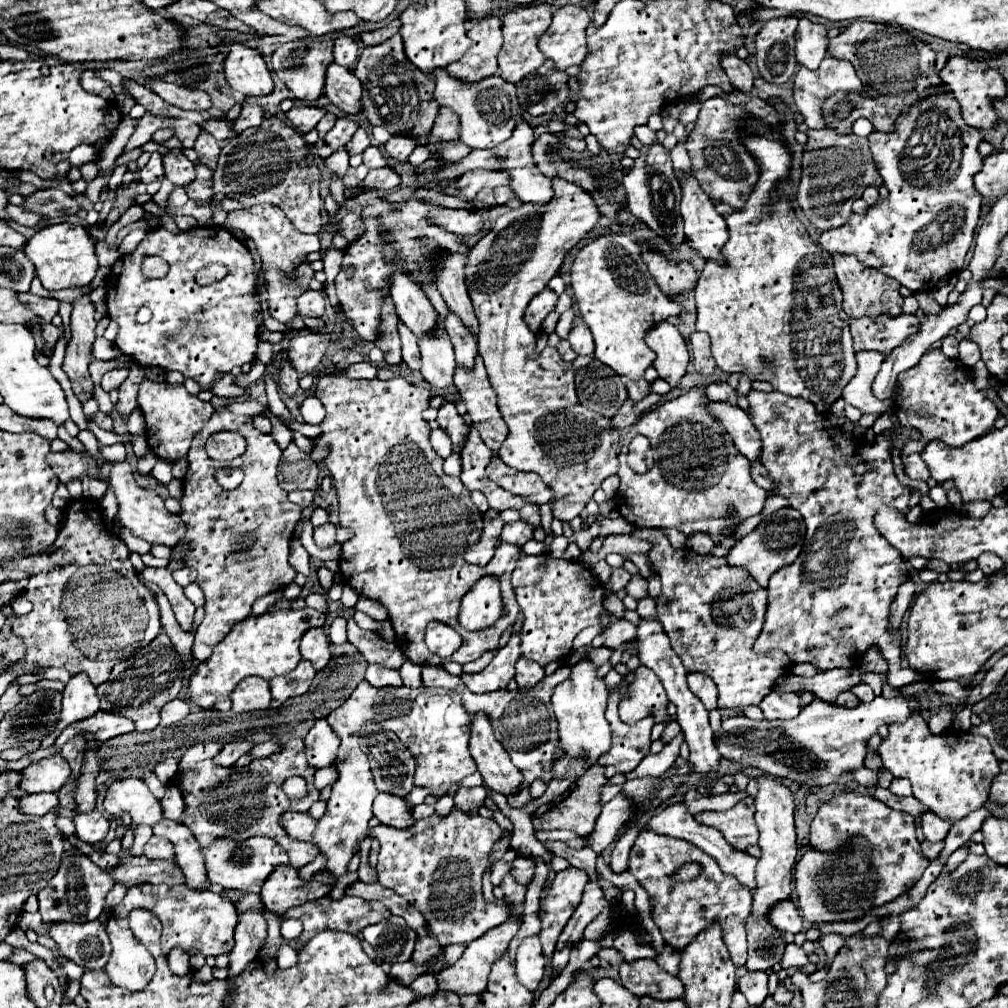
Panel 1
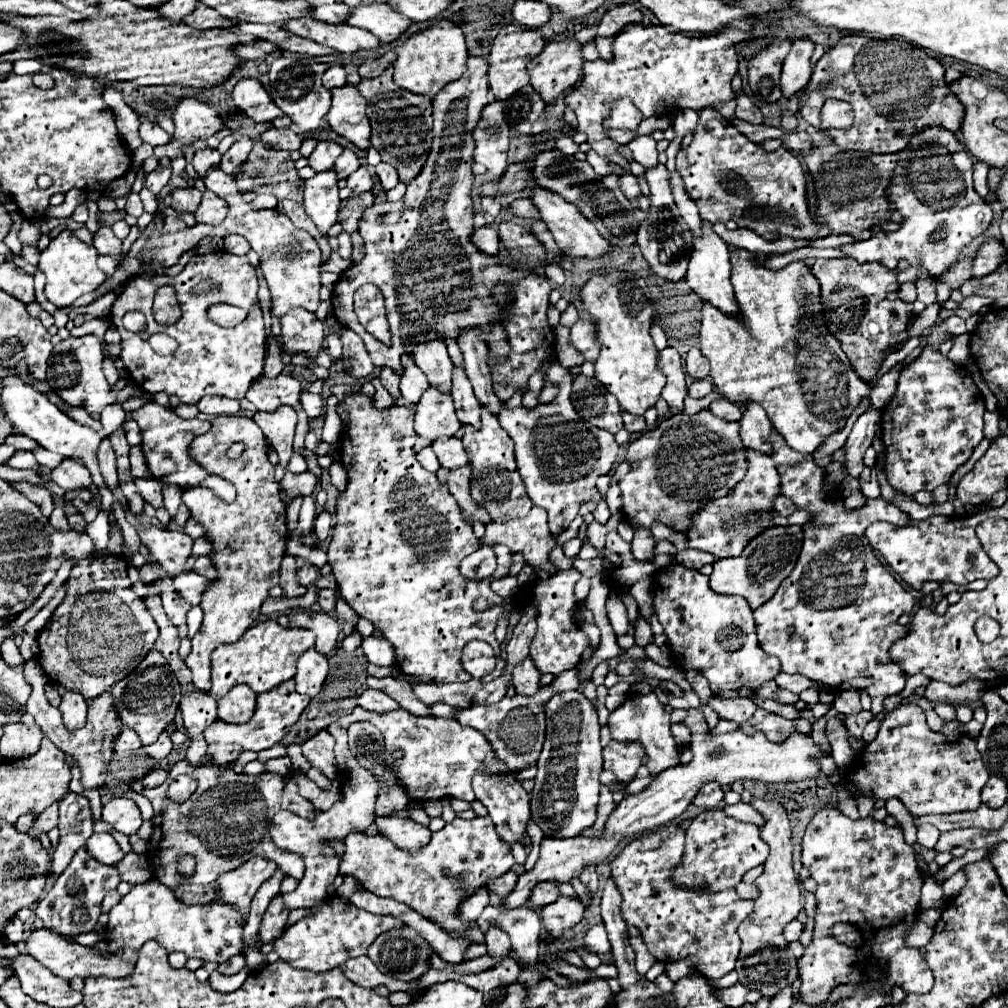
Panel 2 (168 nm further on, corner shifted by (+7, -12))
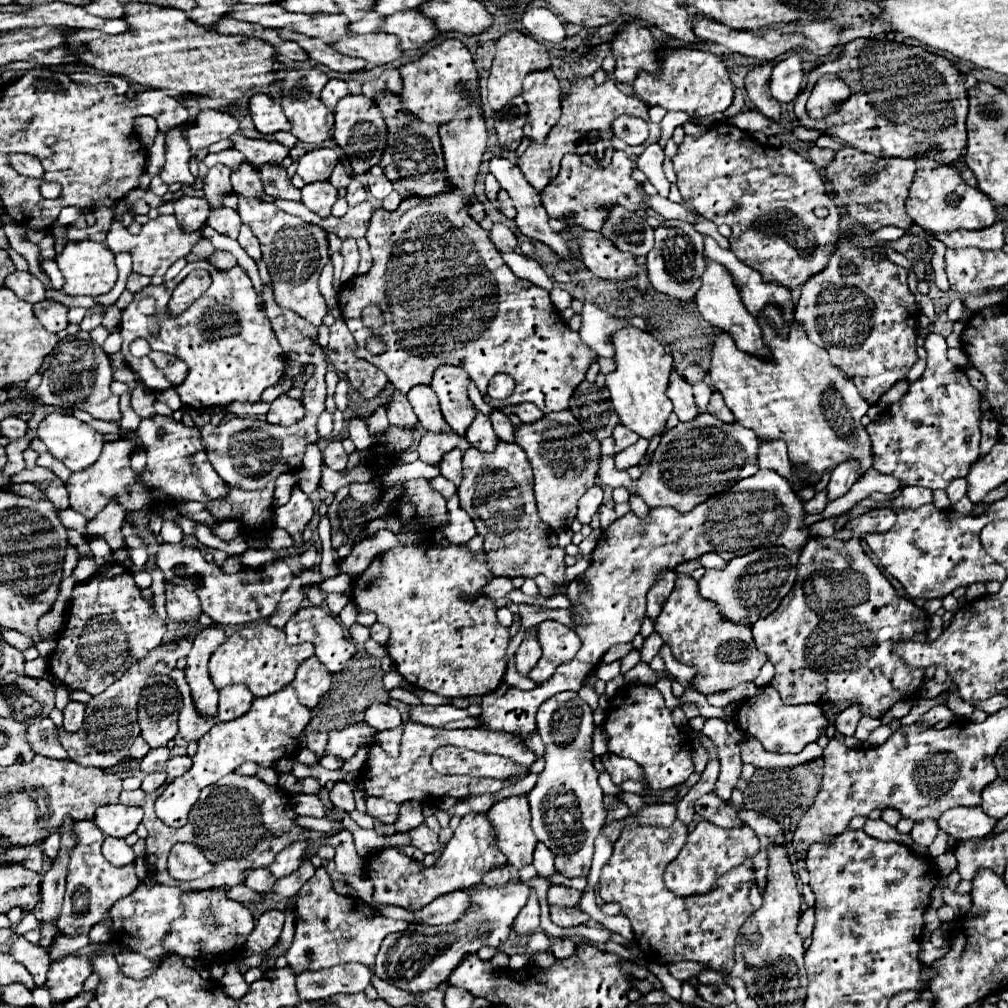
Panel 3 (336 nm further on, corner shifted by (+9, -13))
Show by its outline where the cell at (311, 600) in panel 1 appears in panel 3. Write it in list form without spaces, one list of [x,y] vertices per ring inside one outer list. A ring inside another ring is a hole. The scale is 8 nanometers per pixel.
[[[307,606],[301,608],[297,612],[297,616],[293,616],[287,626],[285,626],[285,634],[287,634],[287,642],[289,644],[301,644],[301,642],[311,642],[315,646],[315,654],[317,658],[327,666],[329,672],[341,672],[345,668],[345,662],[349,658],[355,656],[357,646],[351,642],[349,632],[321,606]]]

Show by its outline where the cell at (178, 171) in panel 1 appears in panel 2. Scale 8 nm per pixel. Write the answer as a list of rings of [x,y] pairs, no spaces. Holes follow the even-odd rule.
[[[185,187],[185,189],[173,189],[171,193],[171,201],[169,205],[177,211],[187,211],[187,213],[193,213],[197,209],[201,201],[201,191],[195,189],[195,187]]]

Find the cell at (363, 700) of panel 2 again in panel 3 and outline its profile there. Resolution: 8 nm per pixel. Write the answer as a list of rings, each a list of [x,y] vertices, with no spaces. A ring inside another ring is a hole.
[[[373,704],[371,708],[367,708],[365,718],[367,718],[367,724],[377,732],[393,730],[401,724],[401,714],[391,704]]]

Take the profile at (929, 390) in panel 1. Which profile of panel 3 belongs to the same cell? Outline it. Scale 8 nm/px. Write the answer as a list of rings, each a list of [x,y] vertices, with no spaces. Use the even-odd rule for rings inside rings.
[[[929,334],[925,340],[925,350],[927,350],[927,368],[923,376],[917,382],[913,382],[909,386],[909,392],[899,402],[891,404],[877,422],[871,422],[867,426],[867,432],[873,440],[873,452],[875,452],[873,468],[875,470],[899,478],[901,484],[913,484],[913,486],[937,490],[937,488],[947,488],[949,482],[955,478],[965,478],[969,474],[971,464],[981,454],[979,452],[981,396],[969,384],[969,378],[965,376],[965,372],[945,358],[947,342],[943,336]]]

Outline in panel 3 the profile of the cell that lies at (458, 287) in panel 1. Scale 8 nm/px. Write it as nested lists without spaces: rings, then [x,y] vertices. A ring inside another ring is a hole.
[[[495,410],[489,418],[491,418],[493,428],[495,428],[495,432],[497,432],[497,436],[499,436],[501,440],[505,440],[505,442],[515,442],[515,440],[513,440],[513,424],[511,424],[511,420],[509,420],[505,414],[501,414],[499,410]]]

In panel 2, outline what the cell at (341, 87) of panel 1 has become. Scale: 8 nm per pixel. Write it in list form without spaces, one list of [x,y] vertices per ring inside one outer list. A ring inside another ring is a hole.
[[[349,83],[343,87],[335,87],[331,95],[333,105],[327,113],[327,123],[331,125],[331,129],[355,143],[359,149],[369,149],[371,127],[365,115],[367,101],[357,93],[355,85]]]

